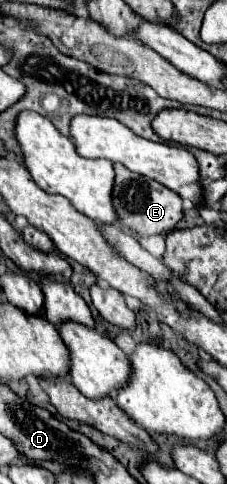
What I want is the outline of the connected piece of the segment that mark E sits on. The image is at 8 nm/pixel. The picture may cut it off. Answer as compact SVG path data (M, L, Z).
M114 164L114 190L112 190L112 200L114 208L118 214L118 220L138 232L140 236L154 236L154 234L166 234L170 232L176 222L182 218L182 198L168 190L166 186L152 182L146 176L132 174L126 170L122 164Z

